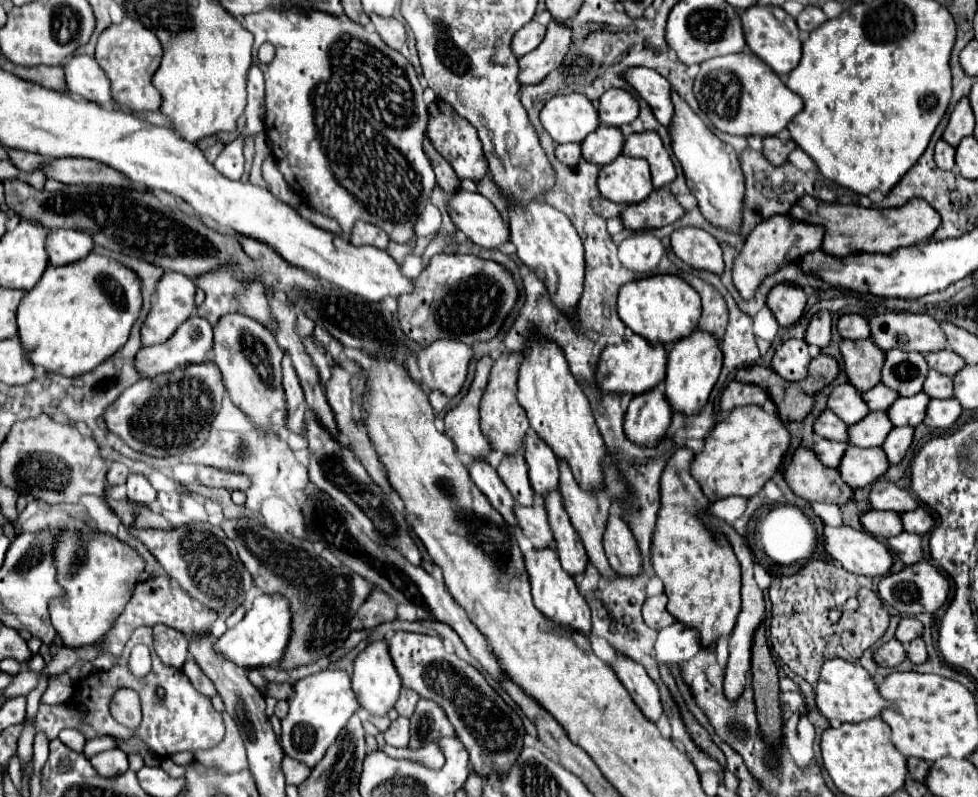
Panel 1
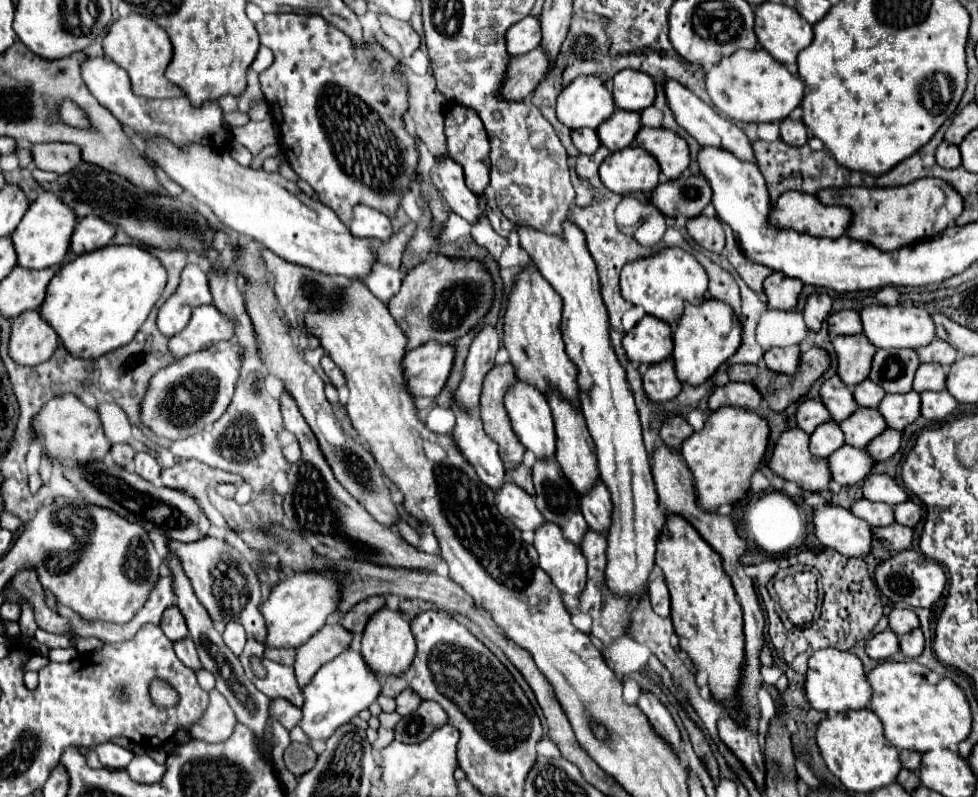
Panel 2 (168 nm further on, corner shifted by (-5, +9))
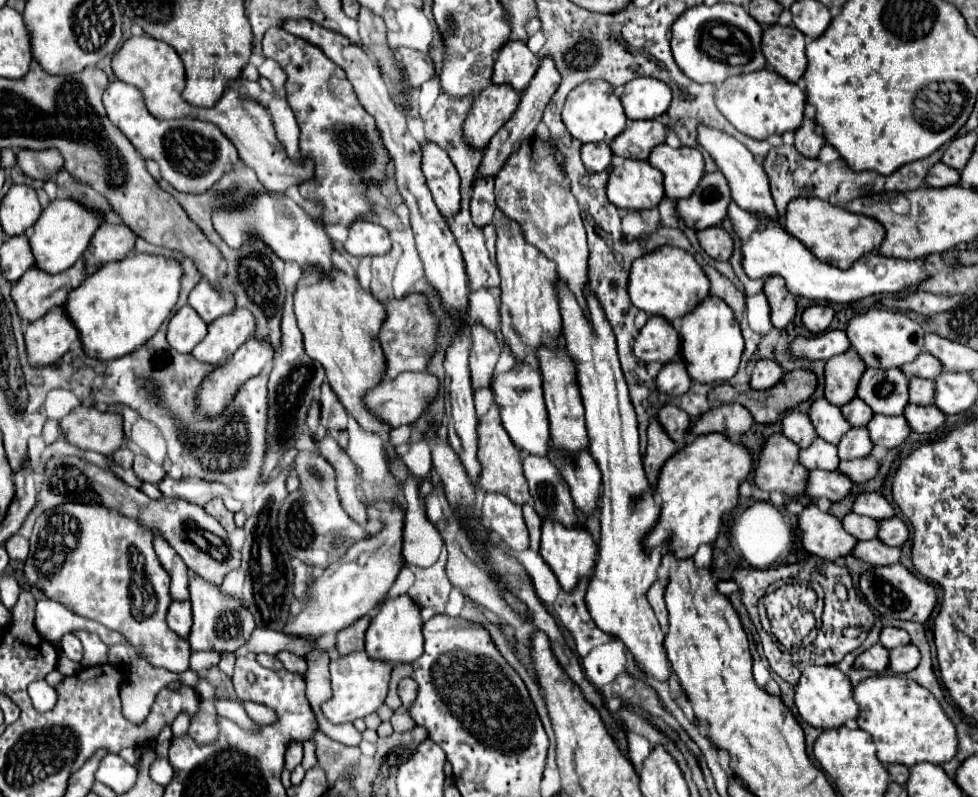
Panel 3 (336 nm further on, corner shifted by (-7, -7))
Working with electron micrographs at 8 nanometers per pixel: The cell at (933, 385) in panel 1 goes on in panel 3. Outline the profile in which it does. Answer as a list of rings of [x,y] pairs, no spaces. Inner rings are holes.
[[[910,378],[908,388],[910,388],[910,402],[912,404],[928,406],[928,404],[934,402],[934,382],[932,380]]]

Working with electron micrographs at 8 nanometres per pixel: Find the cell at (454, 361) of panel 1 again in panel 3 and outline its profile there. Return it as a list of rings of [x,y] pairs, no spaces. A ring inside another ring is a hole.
[[[404,372],[394,380],[382,380],[376,388],[368,390],[364,396],[364,406],[382,422],[390,424],[390,428],[398,428],[404,424],[412,424],[428,406],[428,402],[438,392],[438,378],[428,372]]]

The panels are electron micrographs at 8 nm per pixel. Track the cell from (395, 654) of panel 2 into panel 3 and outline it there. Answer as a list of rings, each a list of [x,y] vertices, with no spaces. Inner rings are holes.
[[[396,596],[396,598],[386,598],[380,604],[378,614],[370,620],[370,626],[366,630],[366,652],[370,658],[386,660],[390,664],[400,664],[400,662],[414,662],[422,654],[422,616],[420,616],[420,606],[410,598],[410,596]]]

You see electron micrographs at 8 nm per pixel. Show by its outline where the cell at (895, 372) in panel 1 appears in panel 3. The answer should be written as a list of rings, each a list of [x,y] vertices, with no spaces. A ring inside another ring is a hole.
[[[866,368],[858,382],[856,396],[876,414],[902,414],[908,404],[908,378],[898,368]]]

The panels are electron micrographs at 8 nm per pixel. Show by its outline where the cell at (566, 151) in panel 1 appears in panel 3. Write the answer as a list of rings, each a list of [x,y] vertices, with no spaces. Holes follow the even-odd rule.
[[[598,142],[598,144],[584,144],[582,146],[582,162],[588,170],[592,172],[602,172],[608,170],[612,164],[612,150],[608,144]]]

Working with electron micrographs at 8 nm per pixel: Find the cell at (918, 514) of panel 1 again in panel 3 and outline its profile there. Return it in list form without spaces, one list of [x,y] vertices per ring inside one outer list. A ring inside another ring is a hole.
[[[898,516],[880,520],[878,522],[878,538],[888,546],[902,546],[908,538],[908,526]]]

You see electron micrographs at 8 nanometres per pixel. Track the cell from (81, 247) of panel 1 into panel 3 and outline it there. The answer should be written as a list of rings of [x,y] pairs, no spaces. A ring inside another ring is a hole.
[[[104,222],[92,236],[86,252],[86,272],[94,274],[104,262],[116,262],[126,258],[134,250],[136,234],[126,224]]]

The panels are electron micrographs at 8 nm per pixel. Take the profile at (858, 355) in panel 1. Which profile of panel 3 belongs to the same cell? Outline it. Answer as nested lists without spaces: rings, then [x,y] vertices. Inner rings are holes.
[[[854,348],[828,360],[824,368],[824,398],[838,408],[848,404],[856,396],[856,384],[864,370],[866,364]]]

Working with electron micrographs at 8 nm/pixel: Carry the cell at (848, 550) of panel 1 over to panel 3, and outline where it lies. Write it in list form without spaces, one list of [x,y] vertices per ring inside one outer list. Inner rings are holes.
[[[814,504],[804,506],[804,510],[798,514],[798,528],[802,532],[802,546],[810,554],[816,554],[824,560],[848,556],[856,544],[856,538],[842,528],[842,522],[836,516],[820,512]]]

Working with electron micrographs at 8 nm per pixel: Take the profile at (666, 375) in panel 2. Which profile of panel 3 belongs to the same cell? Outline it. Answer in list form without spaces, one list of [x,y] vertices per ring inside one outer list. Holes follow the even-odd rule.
[[[674,360],[674,362],[664,364],[660,374],[656,376],[656,384],[658,384],[658,390],[672,394],[672,396],[680,396],[680,394],[688,392],[692,380],[686,372],[684,360]]]

